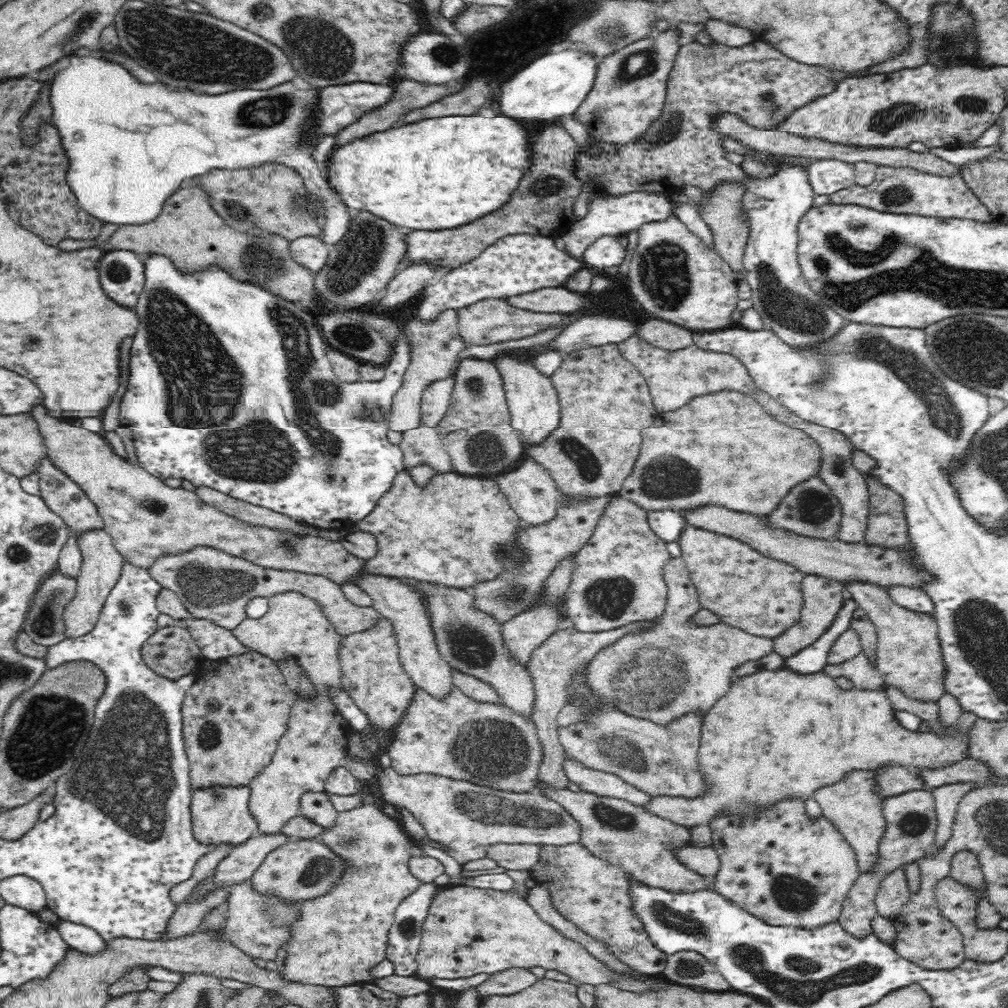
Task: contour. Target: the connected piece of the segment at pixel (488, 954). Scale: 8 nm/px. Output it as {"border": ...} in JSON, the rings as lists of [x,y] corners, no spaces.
{"border":[[[530,870],[514,871],[510,876],[516,892],[467,885],[439,886],[441,890],[434,896],[427,920],[422,925],[415,972],[418,979],[453,980],[478,974],[490,976],[512,967],[529,969],[542,966],[546,970],[559,970],[566,974],[576,986],[591,985],[596,988],[612,983],[616,989],[632,993],[665,990],[666,984],[641,982],[633,976],[621,976],[576,941],[562,936],[555,928],[544,923],[532,906],[528,905],[527,896],[532,887]]]}

